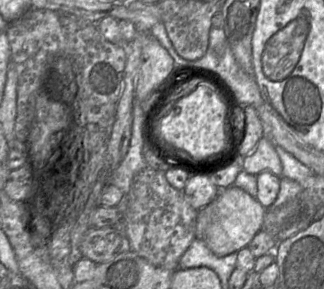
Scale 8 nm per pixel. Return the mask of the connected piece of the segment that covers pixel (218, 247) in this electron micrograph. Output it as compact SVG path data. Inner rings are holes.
M234 185L219 189L216 198L202 209L206 219L205 243L215 255L220 257L247 247L262 229L267 210L256 198Z

